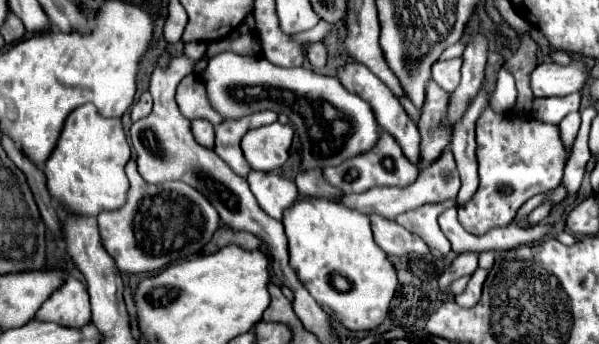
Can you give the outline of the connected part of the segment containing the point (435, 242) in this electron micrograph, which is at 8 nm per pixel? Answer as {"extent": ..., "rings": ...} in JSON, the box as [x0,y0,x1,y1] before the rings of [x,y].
{"extent":[396,200,456,254],"rings":[[[448,200],[448,202],[442,202],[442,204],[428,204],[428,206],[422,206],[422,208],[416,208],[412,212],[406,212],[406,214],[400,214],[396,218],[396,222],[404,228],[408,228],[410,232],[416,232],[428,246],[432,248],[438,248],[442,254],[448,254],[452,250],[450,242],[446,236],[442,236],[442,230],[436,222],[436,218],[450,206],[454,206],[456,202],[454,200]]]}

